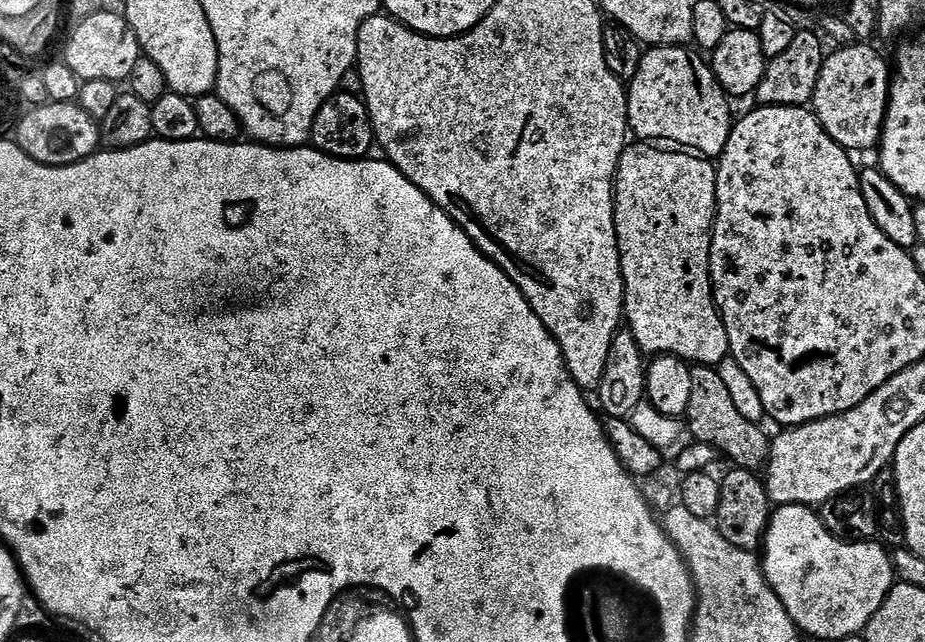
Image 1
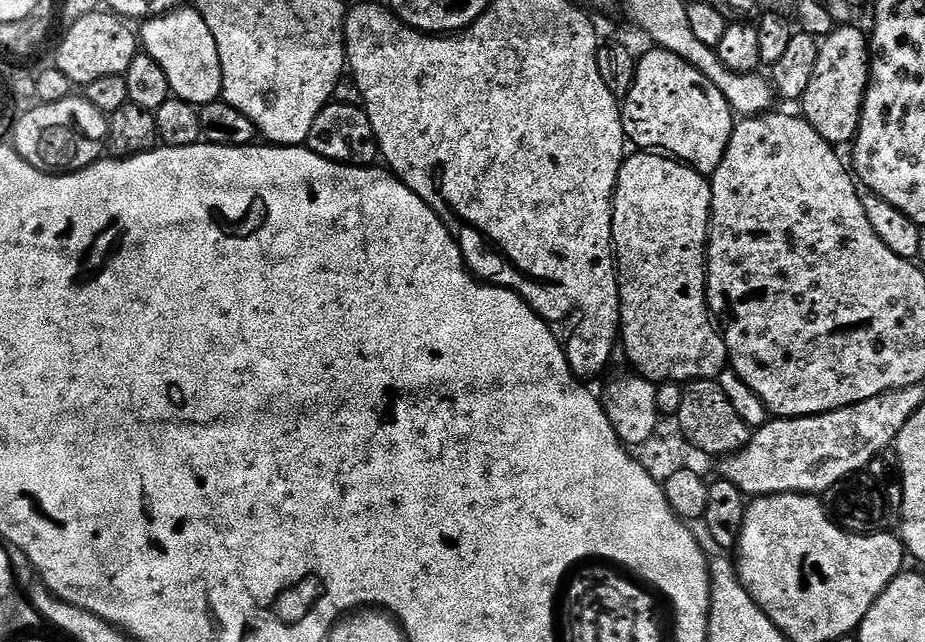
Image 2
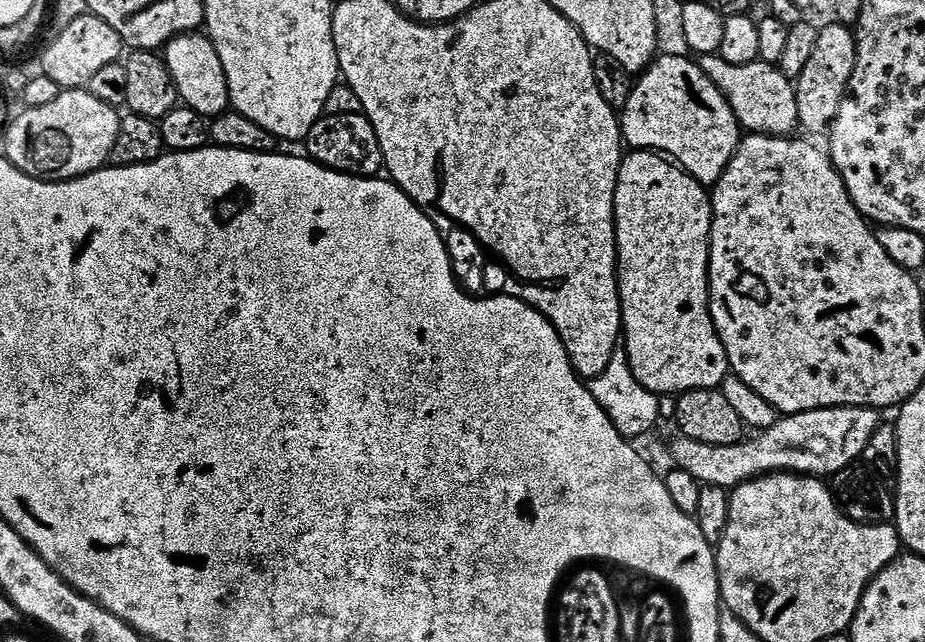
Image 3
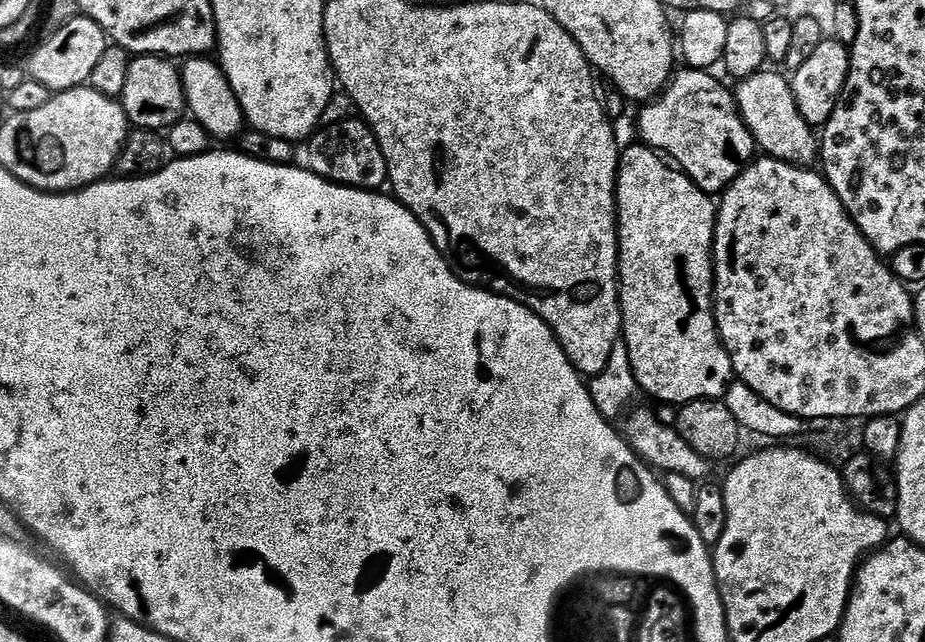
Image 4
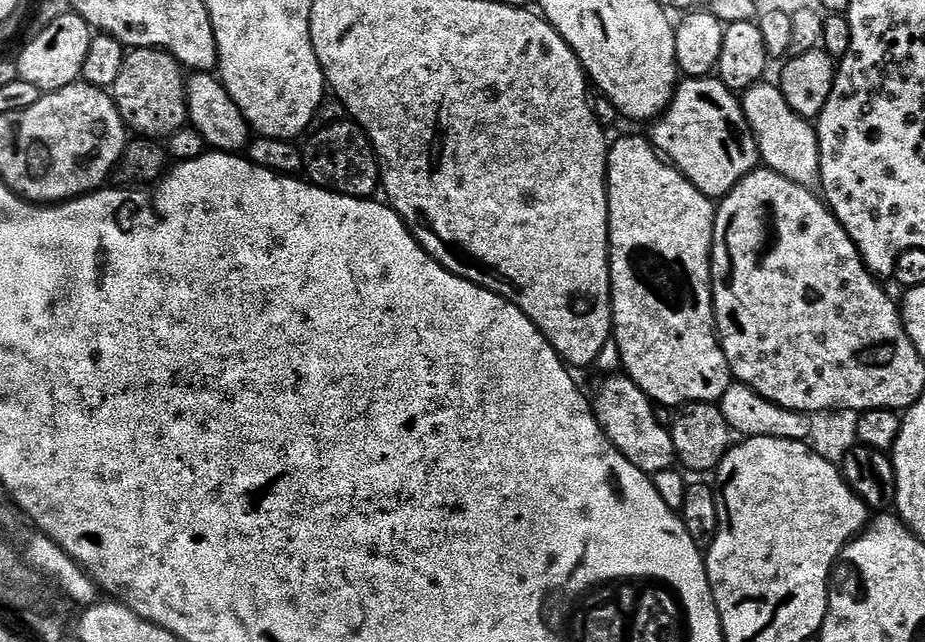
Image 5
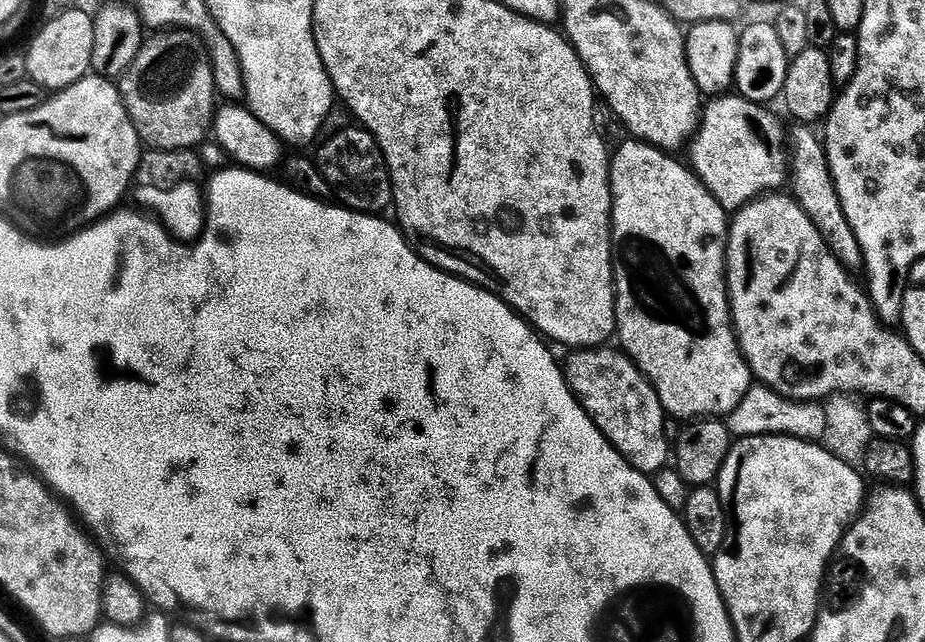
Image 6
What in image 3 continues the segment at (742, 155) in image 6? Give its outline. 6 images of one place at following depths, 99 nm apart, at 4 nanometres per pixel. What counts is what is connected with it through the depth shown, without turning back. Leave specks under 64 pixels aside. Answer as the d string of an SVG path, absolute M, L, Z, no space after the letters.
M664 56L652 61L648 65L646 71L639 77L640 80L636 84L636 89L628 96L628 101L624 104L624 112L622 108L622 136L626 141L627 147L632 150L651 150L657 154L663 154L665 157L671 158L675 163L679 164L684 171L688 172L699 184L705 186L714 186L722 178L722 174L727 170L728 164L734 158L734 154L740 149L740 141L742 139L742 129L740 121L737 120L734 110L728 105L727 96L722 95L718 90L718 86L714 86L711 78L700 69L699 63L695 59L687 60L684 56Z

